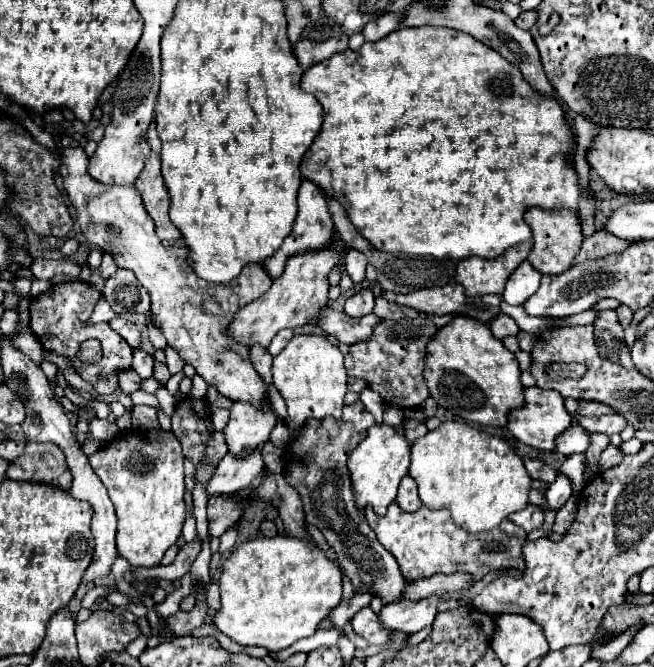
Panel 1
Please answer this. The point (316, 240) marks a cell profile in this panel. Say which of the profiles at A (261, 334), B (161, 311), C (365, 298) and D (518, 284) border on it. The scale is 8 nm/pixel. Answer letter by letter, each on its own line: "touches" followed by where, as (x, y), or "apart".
A: touches (297, 254)
B: touches (266, 271)
C: apart
D: apart

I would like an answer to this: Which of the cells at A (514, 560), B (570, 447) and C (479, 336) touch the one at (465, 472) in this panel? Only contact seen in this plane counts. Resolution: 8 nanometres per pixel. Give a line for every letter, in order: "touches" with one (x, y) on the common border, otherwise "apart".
A: touches (458, 525)
B: apart
C: touches (469, 422)

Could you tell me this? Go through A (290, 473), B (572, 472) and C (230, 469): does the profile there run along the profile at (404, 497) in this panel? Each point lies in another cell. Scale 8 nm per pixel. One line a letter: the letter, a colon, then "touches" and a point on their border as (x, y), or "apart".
A: apart
B: apart
C: apart

